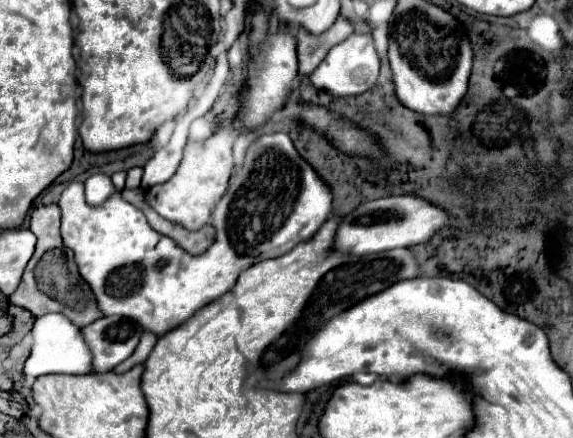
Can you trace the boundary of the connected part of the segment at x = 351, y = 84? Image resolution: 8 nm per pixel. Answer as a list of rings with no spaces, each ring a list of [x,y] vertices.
[[[355,31],[351,37],[347,37],[341,45],[335,45],[327,57],[321,61],[321,65],[311,73],[311,83],[319,89],[325,89],[333,95],[347,97],[347,95],[361,95],[369,91],[379,75],[381,59],[375,49],[375,41],[371,33],[359,33]]]

